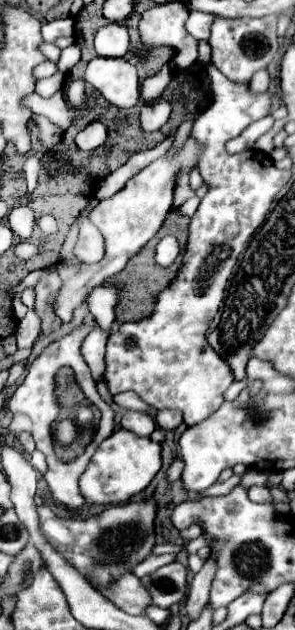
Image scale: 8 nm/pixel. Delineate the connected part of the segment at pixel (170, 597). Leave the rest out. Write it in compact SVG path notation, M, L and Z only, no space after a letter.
M177 561L157 569L141 581L151 593L153 605L157 607L169 609L171 605L181 603L187 595L187 567Z

